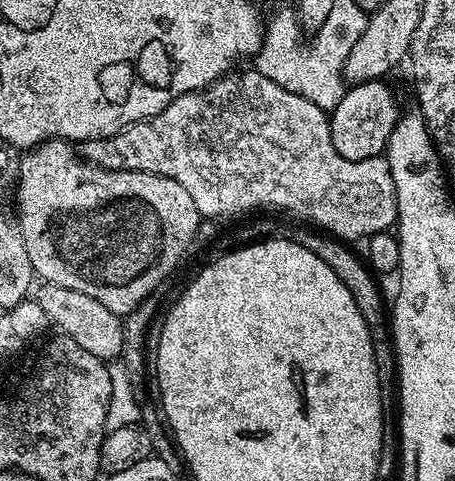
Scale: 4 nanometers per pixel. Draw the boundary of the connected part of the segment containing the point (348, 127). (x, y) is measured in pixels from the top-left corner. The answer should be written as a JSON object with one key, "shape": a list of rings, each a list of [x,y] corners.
{"shape":[[[379,80],[349,85],[342,100],[330,111],[330,136],[338,156],[346,156],[346,160],[370,160],[387,151],[390,134],[396,127],[398,109],[396,98],[386,83]]]}

